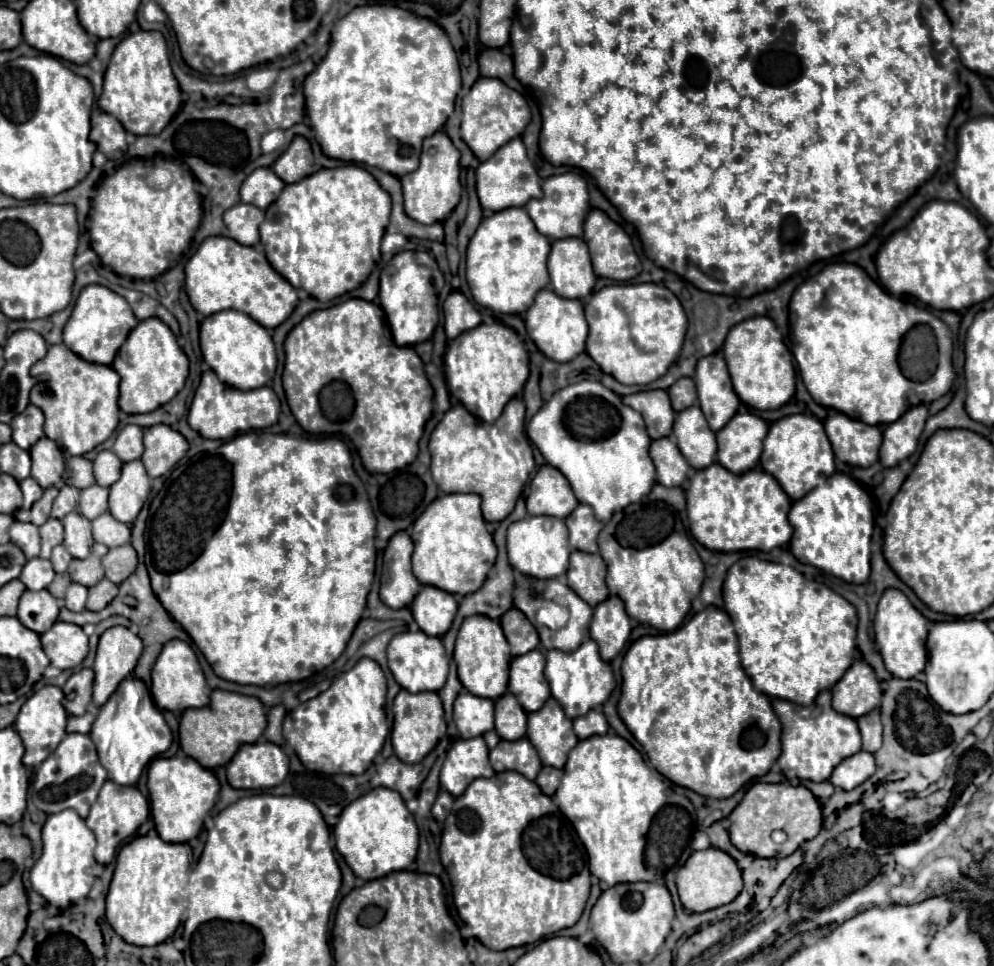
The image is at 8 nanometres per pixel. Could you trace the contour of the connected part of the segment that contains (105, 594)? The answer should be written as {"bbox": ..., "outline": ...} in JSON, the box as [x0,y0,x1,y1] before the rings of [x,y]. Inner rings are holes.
{"bbox":[87,579,117,611],"outline":[[[101,579],[97,585],[89,587],[89,599],[87,609],[89,611],[101,611],[105,605],[109,605],[117,595],[117,585],[113,585],[109,579]]]}

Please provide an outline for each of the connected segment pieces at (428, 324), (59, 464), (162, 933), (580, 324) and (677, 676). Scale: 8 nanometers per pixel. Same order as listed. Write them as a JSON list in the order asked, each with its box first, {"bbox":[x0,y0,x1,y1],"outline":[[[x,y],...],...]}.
[{"bbox":[379,251,444,347],"outline":[[[403,251],[387,263],[380,275],[379,301],[387,315],[395,345],[413,347],[433,335],[439,321],[437,295],[444,285],[444,276],[429,253]]]},{"bbox":[31,437,65,487],"outline":[[[43,437],[39,439],[31,449],[31,477],[43,487],[51,487],[51,485],[61,485],[61,473],[65,471],[65,459],[63,459],[63,451],[57,447],[55,441]]]},{"bbox":[107,829,191,945],"outline":[[[155,829],[150,830],[143,837],[130,839],[119,850],[113,873],[113,881],[107,893],[107,921],[131,945],[159,945],[169,939],[181,923],[183,905],[177,895],[179,877],[191,865],[191,847],[187,843],[167,843],[159,837]]]},{"bbox":[525,289,587,363],"outline":[[[541,289],[533,301],[533,305],[525,313],[527,333],[539,347],[539,351],[557,361],[565,363],[575,359],[579,353],[585,351],[585,339],[587,339],[587,321],[583,315],[583,303],[579,299],[567,299],[559,297],[551,289]]]},{"bbox":[617,607,781,799],"outline":[[[705,607],[703,611],[695,613],[687,623],[683,623],[679,629],[671,631],[671,633],[663,633],[663,635],[647,635],[637,639],[625,653],[623,657],[623,665],[621,665],[621,675],[623,675],[623,685],[621,685],[621,699],[617,705],[617,711],[621,715],[621,719],[625,721],[625,725],[629,727],[629,731],[633,733],[633,737],[641,743],[643,751],[649,762],[648,767],[657,776],[661,776],[673,789],[674,785],[685,787],[703,795],[703,797],[711,797],[711,799],[727,799],[731,797],[735,791],[739,791],[745,783],[749,783],[751,779],[763,777],[771,765],[777,761],[781,753],[781,723],[773,710],[771,700],[768,696],[758,692],[745,671],[741,669],[741,657],[739,657],[739,645],[737,645],[737,635],[733,631],[733,625],[729,621],[729,615],[719,609],[719,607]]]}]

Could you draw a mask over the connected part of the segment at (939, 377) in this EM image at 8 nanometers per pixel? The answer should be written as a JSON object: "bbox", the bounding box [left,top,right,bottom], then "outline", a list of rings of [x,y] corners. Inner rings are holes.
{"bbox":[789,263,955,425],"outline":[[[833,263],[815,277],[801,283],[791,297],[789,314],[791,336],[794,337],[791,340],[792,353],[811,397],[819,405],[833,407],[847,417],[857,417],[857,421],[865,421],[867,425],[893,423],[897,421],[897,417],[901,417],[901,413],[905,413],[905,409],[911,409],[913,405],[929,405],[931,401],[945,395],[955,379],[951,367],[953,341],[949,327],[925,307],[919,307],[913,301],[901,299],[879,287],[859,265]],[[915,323],[929,323],[937,331],[939,339],[939,365],[929,383],[913,383],[905,379],[897,365],[902,339]]]}

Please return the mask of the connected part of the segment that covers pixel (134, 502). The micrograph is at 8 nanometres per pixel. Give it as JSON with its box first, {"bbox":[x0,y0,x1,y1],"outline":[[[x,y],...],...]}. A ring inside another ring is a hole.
{"bbox":[109,461,151,523],"outline":[[[129,461],[123,465],[121,479],[109,487],[109,511],[125,523],[133,523],[151,491],[151,477],[143,461]]]}

